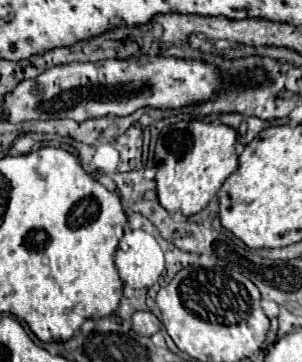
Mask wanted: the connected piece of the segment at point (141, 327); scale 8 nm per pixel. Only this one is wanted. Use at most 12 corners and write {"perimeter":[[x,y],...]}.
{"perimeter":[[150,311],[134,313],[138,335],[158,333],[162,323]]}

